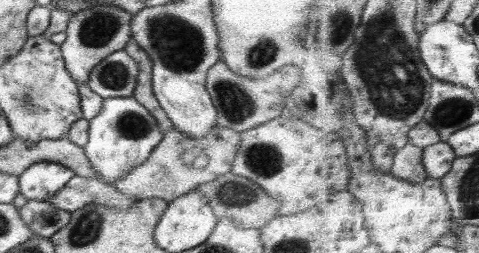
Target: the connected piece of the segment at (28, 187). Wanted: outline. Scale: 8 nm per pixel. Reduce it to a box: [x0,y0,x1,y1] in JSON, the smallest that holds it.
[18,161,75,201]

